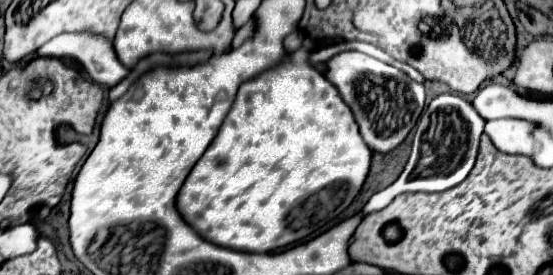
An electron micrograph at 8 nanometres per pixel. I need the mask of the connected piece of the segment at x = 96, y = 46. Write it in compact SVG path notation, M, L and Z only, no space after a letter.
M63 33L61 37L53 37L49 43L45 43L37 55L41 57L69 57L79 61L85 71L91 75L93 81L103 85L117 85L129 71L121 61L117 59L113 45L107 43L107 39L93 37L93 35L81 35L81 33Z

